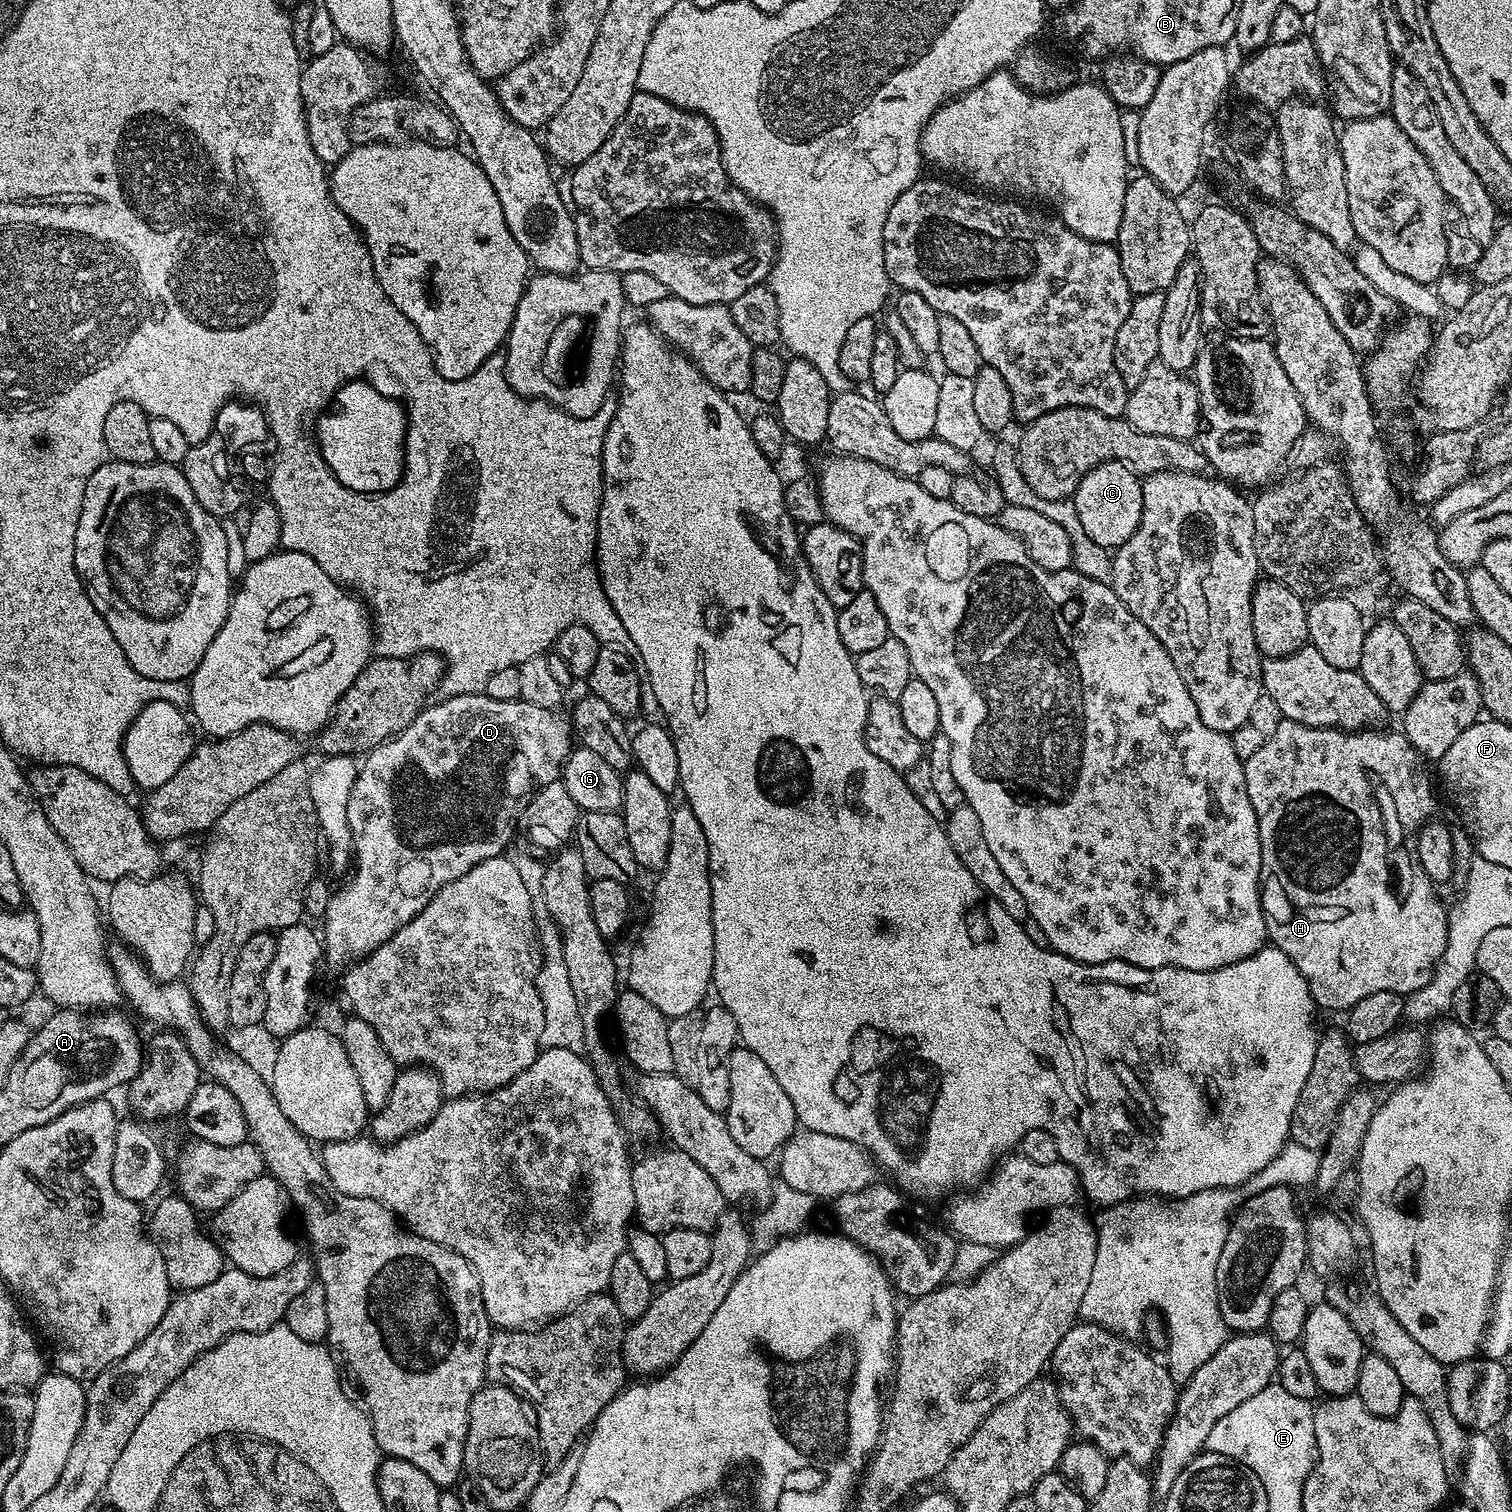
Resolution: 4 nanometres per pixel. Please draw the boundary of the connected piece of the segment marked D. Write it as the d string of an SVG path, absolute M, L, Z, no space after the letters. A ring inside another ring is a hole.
M466 694L465 696L450 696L441 699L441 704L429 703L402 730L397 736L380 744L363 757L356 773L354 790L350 790L350 802L346 806L346 818L350 818L350 830L352 831L352 846L354 849L354 863L350 868L348 881L336 888L331 893L328 904L323 905L322 917L324 916L324 932L322 931L322 956L325 961L332 964L344 964L351 966L357 960L363 960L377 948L386 943L406 922L410 922L422 911L454 878L462 878L466 870L474 870L478 862L486 862L486 858L494 858L505 851L504 847L512 840L512 835L518 832L520 811L525 804L550 782L561 779L564 761L574 747L574 731L567 715L559 716L559 711L543 708L542 706L530 706L525 700L499 700L483 694Z

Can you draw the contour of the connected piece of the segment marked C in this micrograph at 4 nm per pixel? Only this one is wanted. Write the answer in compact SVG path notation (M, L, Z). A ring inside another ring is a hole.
M1111 460L1094 466L1076 487L1074 497L1078 522L1086 534L1109 550L1123 546L1138 530L1142 518L1142 480L1122 462Z

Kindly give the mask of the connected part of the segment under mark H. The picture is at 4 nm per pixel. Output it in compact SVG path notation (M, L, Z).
M1281 719L1278 722L1278 730L1274 730L1274 734L1269 741L1265 743L1255 754L1250 754L1250 758L1244 761L1244 773L1246 774L1246 794L1250 794L1250 806L1254 806L1254 814L1258 818L1258 838L1260 839L1260 849L1262 850L1262 862L1260 863L1260 905L1264 911L1264 921L1268 927L1268 939L1275 947L1280 948L1290 958L1290 962L1294 962L1294 966L1298 966L1298 970L1302 974L1302 978L1306 978L1306 986L1310 986L1310 994L1312 1001L1316 1003L1317 1009L1324 1010L1329 1008L1332 1012L1343 1013L1345 1010L1352 1008L1358 1002L1362 1002L1362 998L1366 998L1369 994L1378 994L1378 990L1386 990L1387 992L1396 992L1400 996L1407 998L1411 992L1416 992L1420 988L1425 988L1430 982L1432 971L1435 970L1438 961L1443 960L1444 951L1446 950L1446 938L1448 937L1448 914L1449 909L1444 908L1444 904L1440 901L1437 885L1426 874L1426 870L1422 870L1422 866L1418 862L1418 833L1423 824L1433 819L1434 812L1432 807L1435 806L1436 800L1432 797L1432 780L1434 784L1434 776L1428 773L1429 765L1418 750L1414 750L1414 746L1410 746L1410 742L1404 737L1403 731L1396 732L1376 732L1380 730L1357 730L1355 732L1345 732L1343 728L1315 728L1314 726L1306 726L1302 722L1294 722L1293 720Z

